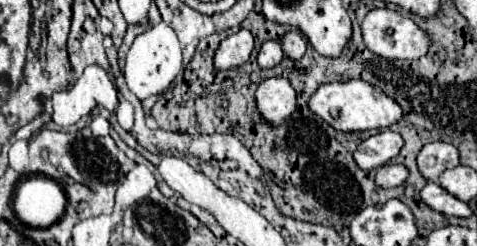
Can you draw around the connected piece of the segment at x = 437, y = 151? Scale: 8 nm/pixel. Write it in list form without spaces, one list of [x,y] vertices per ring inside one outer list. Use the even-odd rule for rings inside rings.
[[[429,142],[417,156],[417,166],[427,180],[439,178],[443,170],[455,168],[459,164],[459,150],[449,142]]]

